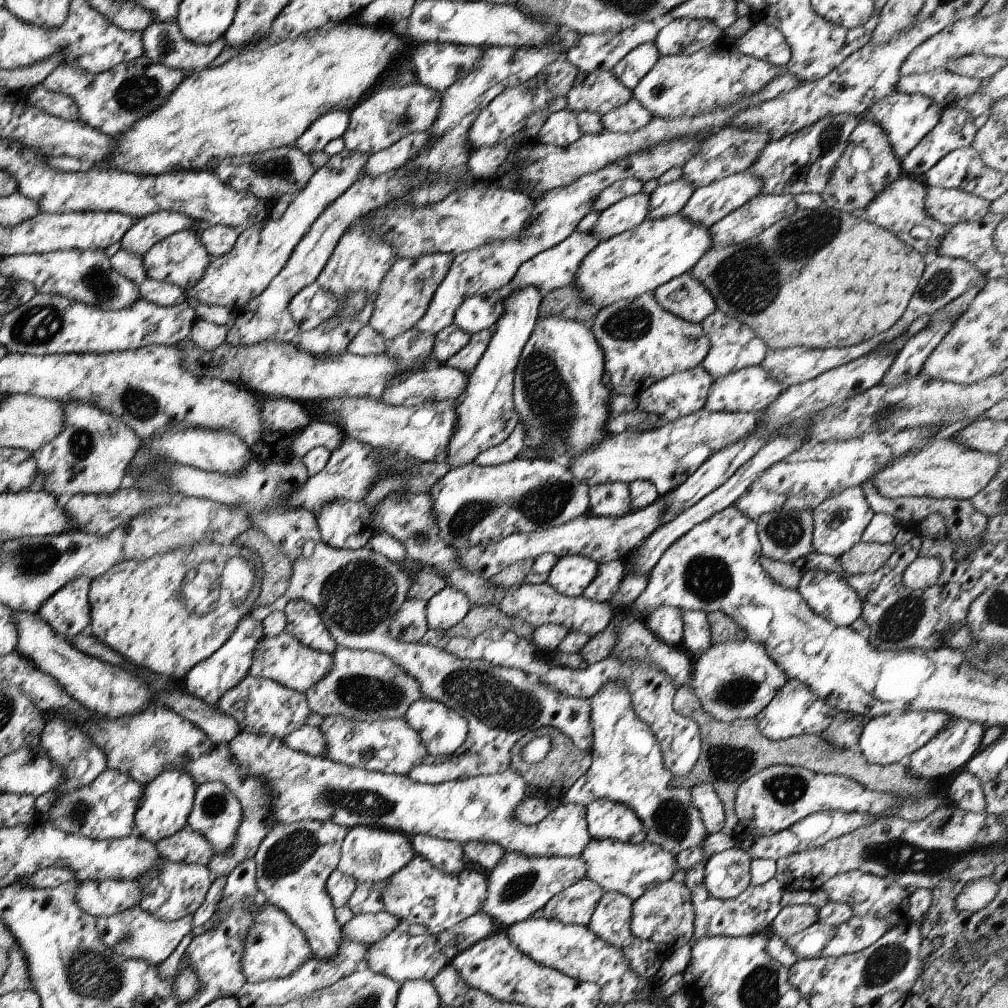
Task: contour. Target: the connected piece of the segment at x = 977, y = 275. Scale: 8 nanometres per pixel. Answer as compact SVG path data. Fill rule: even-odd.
M938 255L938 258L927 261L924 273L920 278L918 286L916 286L916 293L912 296L908 308L914 310L918 316L933 314L938 310L942 310L952 300L956 300L958 296L962 296L966 290L970 290L970 288L982 289L986 283L984 274L980 270L977 270L974 264L962 258Z

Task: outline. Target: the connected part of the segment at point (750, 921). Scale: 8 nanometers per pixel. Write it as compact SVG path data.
M696 846L690 850L682 850L680 854L676 854L676 866L679 870L686 872L684 884L688 886L692 896L692 905L694 906L694 934L693 941L702 940L702 938L714 938L716 936L722 937L736 937L752 936L768 931L774 918L782 910L782 896L787 888L782 882L778 882L775 878L768 880L766 884L758 886L756 889L749 889L741 896L731 900L721 900L713 898L704 885L704 868L706 862L711 856L706 856L703 846Z

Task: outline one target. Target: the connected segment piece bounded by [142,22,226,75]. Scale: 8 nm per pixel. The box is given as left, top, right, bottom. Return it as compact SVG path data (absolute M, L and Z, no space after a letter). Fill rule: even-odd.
M155 22L142 31L142 46L145 55L156 64L182 70L185 75L193 74L200 69L206 69L212 64L212 60L222 52L226 45L225 36L220 36L212 44L194 44L183 38L176 22Z

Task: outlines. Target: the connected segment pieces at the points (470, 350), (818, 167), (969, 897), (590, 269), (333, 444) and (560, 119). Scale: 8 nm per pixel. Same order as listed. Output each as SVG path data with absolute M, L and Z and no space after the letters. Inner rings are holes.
M492 327L472 334L468 345L442 365L456 368L464 373L472 373L486 352L490 338L492 338Z
M832 114L820 118L810 128L798 130L782 139L774 139L756 158L751 171L762 178L761 194L791 195L803 193L822 195L828 188L828 180L834 174L832 170L838 166L842 154L846 152L846 144L850 134L856 129L861 119L856 120L852 114Z
M994 876L978 878L967 883L962 892L956 896L956 908L968 912L977 912L984 908L998 893L998 884L992 880Z
M680 212L666 218L646 218L639 226L601 241L586 258L580 262L580 270L574 276L574 284L580 290L580 298L592 306L602 308L618 300L637 299L645 293L653 293L656 288L666 284L674 277L681 276L694 268L694 264L703 258L704 254L714 247L711 244L710 228L694 224L692 220L684 218Z
M314 419L292 440L290 450L295 459L301 460L312 448L318 446L324 446L332 453L342 446L344 440L345 434L339 427Z
M564 109L548 117L546 124L538 132L538 143L568 146L568 144L574 144L582 136L576 122L576 114Z

